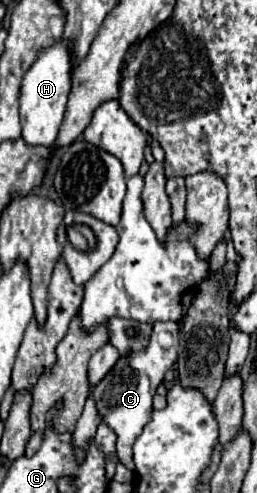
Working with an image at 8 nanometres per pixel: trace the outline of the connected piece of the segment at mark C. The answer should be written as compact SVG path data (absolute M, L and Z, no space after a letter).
M155 323L147 351L143 351L143 355L119 359L117 365L91 391L91 397L99 411L99 419L109 429L113 429L113 433L117 435L117 453L119 453L121 463L129 471L135 469L133 443L135 443L139 431L143 431L145 423L151 421L153 395L155 395L157 385L161 383L165 371L173 367L177 353L179 353L179 325L177 323Z

